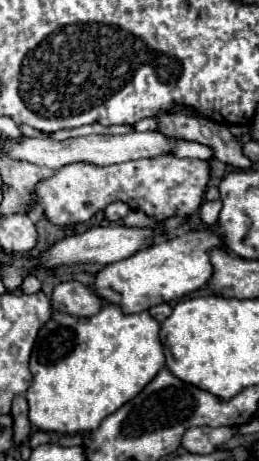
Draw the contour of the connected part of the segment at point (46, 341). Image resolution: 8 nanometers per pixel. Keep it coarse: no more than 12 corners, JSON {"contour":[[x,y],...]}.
{"contour":[[55,311],[31,351],[29,421],[95,431],[163,369],[161,325]]}

